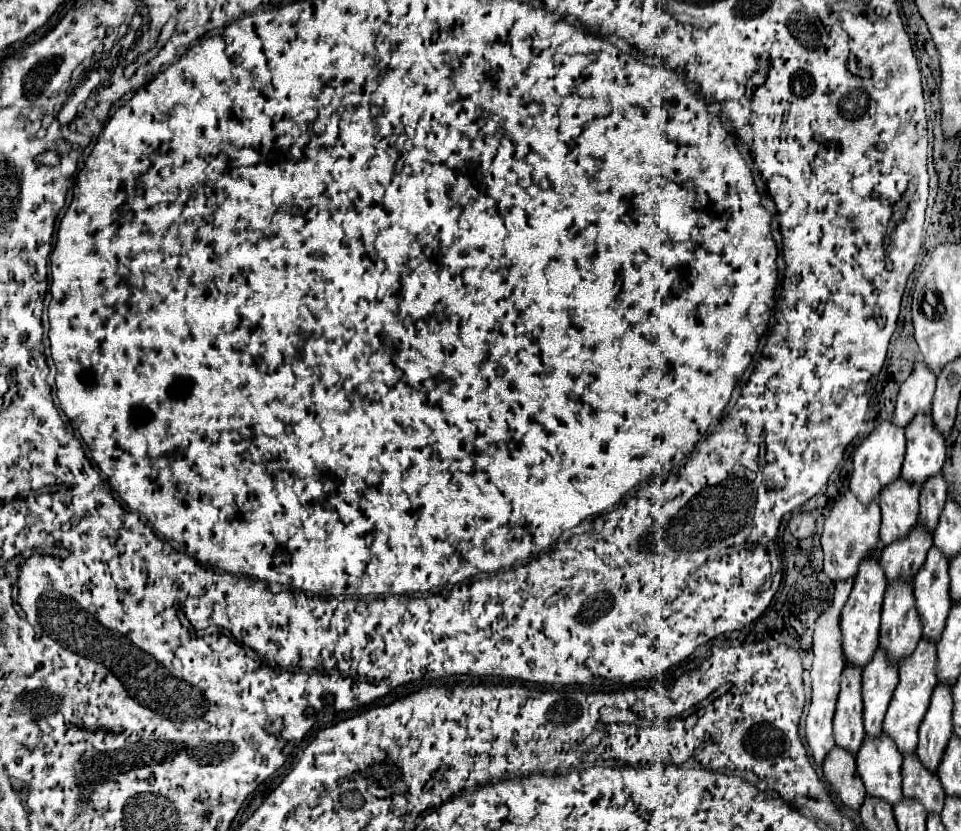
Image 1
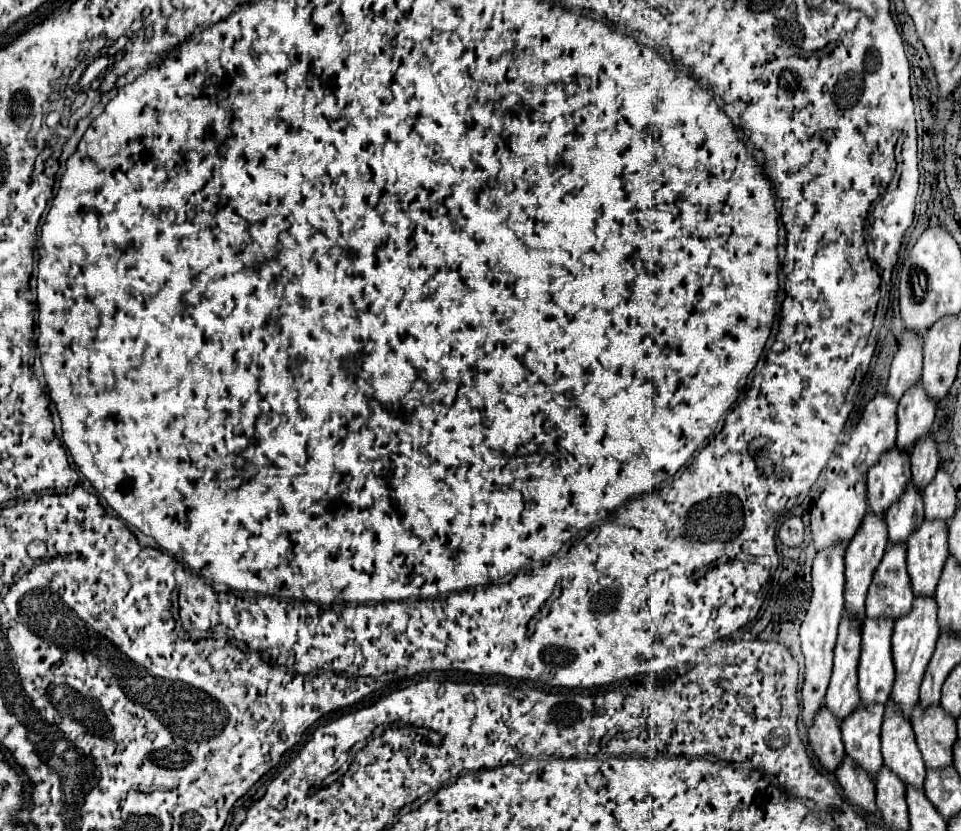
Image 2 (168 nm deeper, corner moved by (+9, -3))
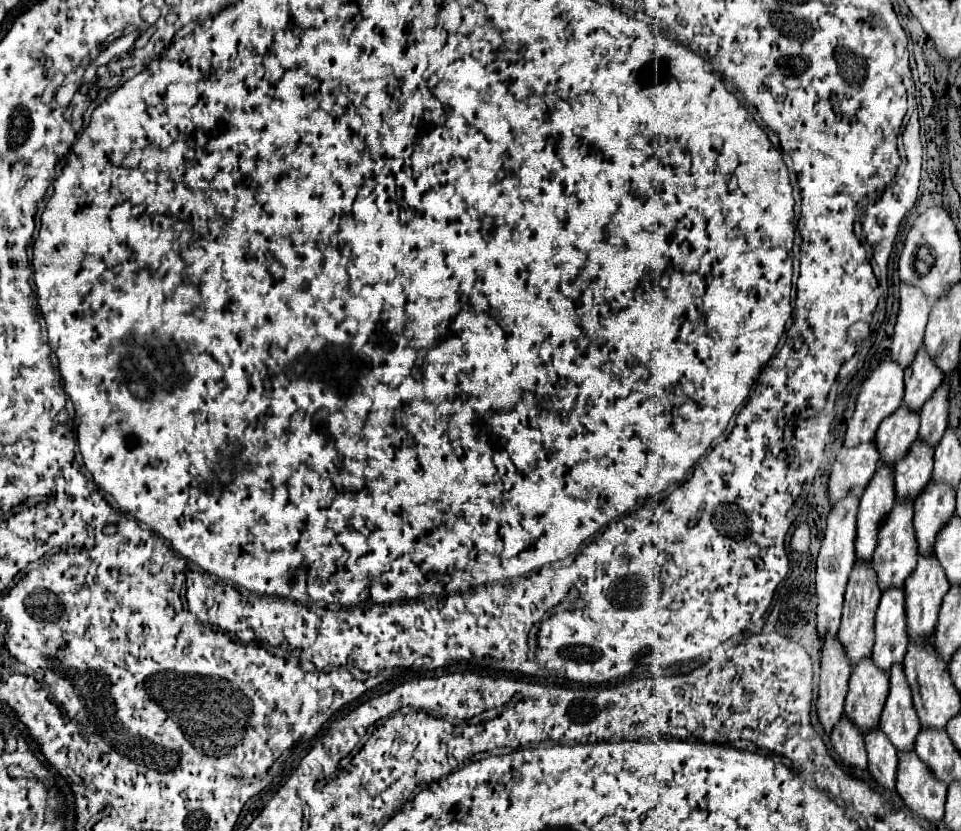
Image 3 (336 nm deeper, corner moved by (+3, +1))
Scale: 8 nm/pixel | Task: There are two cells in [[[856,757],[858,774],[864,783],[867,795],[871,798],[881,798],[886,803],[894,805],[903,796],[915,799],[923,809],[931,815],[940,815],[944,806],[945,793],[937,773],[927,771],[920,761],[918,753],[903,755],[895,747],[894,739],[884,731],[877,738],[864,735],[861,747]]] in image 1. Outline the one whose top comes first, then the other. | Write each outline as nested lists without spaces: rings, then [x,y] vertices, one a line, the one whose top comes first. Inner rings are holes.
[[[884,731],[877,738],[864,735],[856,757],[858,774],[867,795],[894,805],[903,797],[901,768],[903,754]]]
[[[918,753],[903,755],[901,768],[902,792],[907,799],[915,799],[931,815],[940,815],[945,793],[937,773],[927,771]]]

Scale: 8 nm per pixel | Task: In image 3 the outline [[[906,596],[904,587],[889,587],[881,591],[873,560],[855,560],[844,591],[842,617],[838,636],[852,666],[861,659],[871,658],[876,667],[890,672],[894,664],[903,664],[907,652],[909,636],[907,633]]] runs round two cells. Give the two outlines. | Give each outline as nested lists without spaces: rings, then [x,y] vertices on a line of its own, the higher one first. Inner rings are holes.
[[[855,560],[851,574],[844,591],[844,602],[842,617],[838,636],[841,640],[847,657],[851,660],[852,666],[856,666],[861,659],[871,658],[872,647],[876,637],[874,630],[874,620],[878,605],[881,600],[882,591],[878,585],[877,574],[874,568],[873,560],[860,561]]]
[[[889,587],[882,591],[874,620],[875,640],[871,660],[882,671],[890,672],[894,664],[903,664],[907,652],[906,596],[904,587]]]

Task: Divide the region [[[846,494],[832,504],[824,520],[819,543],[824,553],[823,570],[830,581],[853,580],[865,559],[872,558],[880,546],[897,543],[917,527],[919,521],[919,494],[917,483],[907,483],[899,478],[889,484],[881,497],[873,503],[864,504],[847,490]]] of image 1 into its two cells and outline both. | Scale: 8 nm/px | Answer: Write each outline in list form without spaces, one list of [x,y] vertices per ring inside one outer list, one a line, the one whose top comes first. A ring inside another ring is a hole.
[[[899,478],[889,484],[877,499],[881,508],[881,546],[897,543],[917,527],[919,521],[919,494],[917,483],[907,483]]]
[[[847,490],[846,494],[832,504],[824,520],[822,536],[819,543],[824,553],[823,570],[830,581],[853,580],[858,568],[865,559],[876,554],[880,543],[881,508],[879,503],[864,504],[858,497]]]

